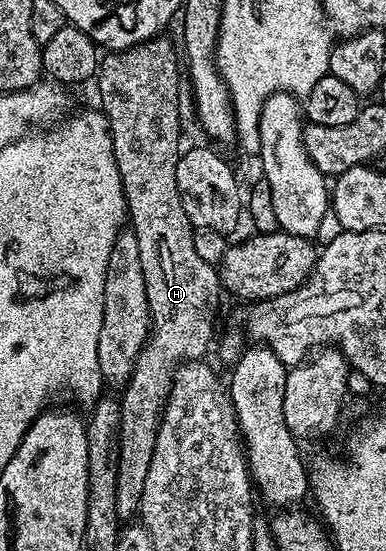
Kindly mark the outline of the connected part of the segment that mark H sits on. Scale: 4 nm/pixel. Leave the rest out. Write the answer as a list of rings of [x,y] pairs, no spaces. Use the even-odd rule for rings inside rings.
[[[159,35],[145,41],[143,45],[107,52],[101,58],[96,74],[98,93],[102,96],[100,109],[110,125],[110,138],[120,171],[128,225],[136,235],[136,243],[140,243],[140,267],[144,271],[144,287],[148,291],[150,312],[150,335],[146,339],[146,346],[134,361],[130,380],[120,393],[122,418],[118,436],[120,459],[116,463],[116,511],[122,519],[129,518],[126,517],[129,513],[137,514],[142,508],[144,479],[148,479],[148,467],[152,465],[152,451],[174,374],[186,362],[200,361],[207,356],[205,353],[209,351],[210,340],[214,337],[214,320],[218,317],[218,270],[196,255],[196,246],[192,243],[195,227],[188,219],[188,211],[184,211],[184,203],[180,203],[180,191],[176,187],[176,163],[180,156],[178,128],[184,125],[178,110],[178,69],[180,73],[180,53],[175,42],[173,45],[166,35]]]

